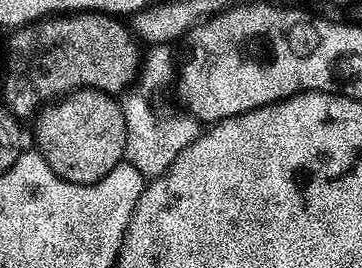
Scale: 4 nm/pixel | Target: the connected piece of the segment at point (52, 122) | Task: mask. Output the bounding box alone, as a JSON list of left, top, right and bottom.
[32,88,126,185]

